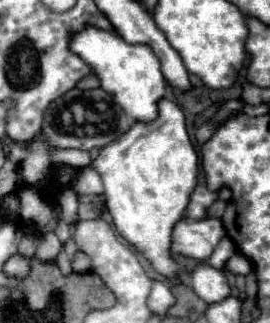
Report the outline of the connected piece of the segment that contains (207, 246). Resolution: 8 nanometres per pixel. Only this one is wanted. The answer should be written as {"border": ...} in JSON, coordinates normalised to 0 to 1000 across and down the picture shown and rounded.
{"border":[[[763,675],[763,681],[674,681],[644,706],[637,737],[637,780],[674,786],[719,805],[770,805],[815,743],[837,731],[837,712],[815,681]]]}

